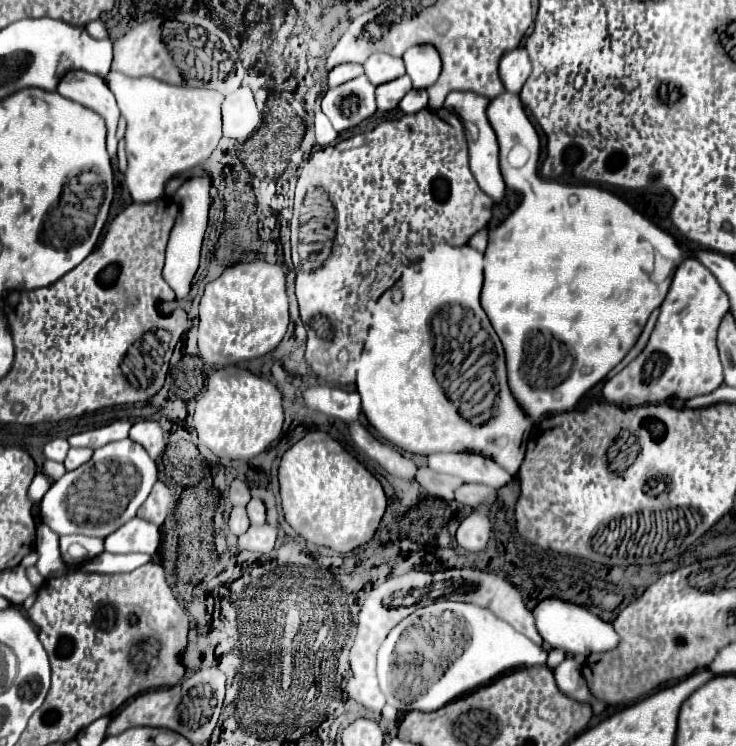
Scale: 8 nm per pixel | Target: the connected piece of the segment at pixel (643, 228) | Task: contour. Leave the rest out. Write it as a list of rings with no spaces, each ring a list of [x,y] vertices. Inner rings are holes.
[[[503,92],[493,98],[487,118],[499,140],[499,164],[505,186],[521,192],[523,198],[499,226],[489,228],[481,306],[503,342],[513,398],[531,420],[539,420],[573,410],[581,396],[625,358],[651,310],[661,306],[671,284],[669,278],[663,282],[653,280],[655,256],[679,262],[683,254],[679,254],[679,244],[673,236],[611,192],[539,178],[535,174],[537,162],[533,162],[533,156],[539,156],[539,134],[527,118],[519,96]]]

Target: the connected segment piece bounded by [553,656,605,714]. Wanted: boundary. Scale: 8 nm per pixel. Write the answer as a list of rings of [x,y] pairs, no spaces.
[[[573,656],[565,658],[565,660],[553,670],[553,674],[555,674],[555,682],[557,682],[559,690],[565,692],[567,696],[577,698],[577,700],[583,700],[583,702],[591,702],[593,712],[599,714],[599,712],[605,710],[605,704],[595,702],[595,700],[591,698],[589,688],[587,688],[587,684],[585,684],[585,678],[581,676],[579,664],[581,664],[581,662],[575,660]]]

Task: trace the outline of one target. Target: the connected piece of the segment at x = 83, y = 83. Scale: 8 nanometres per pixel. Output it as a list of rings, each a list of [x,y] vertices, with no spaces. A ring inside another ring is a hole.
[[[69,70],[61,78],[57,92],[73,102],[79,102],[79,104],[91,108],[93,112],[97,112],[105,120],[107,152],[109,152],[111,162],[115,162],[117,160],[115,130],[117,130],[117,120],[119,120],[119,108],[117,108],[115,96],[111,94],[105,80],[95,74],[87,74],[83,70]]]

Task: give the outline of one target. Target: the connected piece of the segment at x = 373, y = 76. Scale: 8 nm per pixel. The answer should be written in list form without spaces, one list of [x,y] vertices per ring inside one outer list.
[[[377,52],[377,54],[369,56],[363,66],[365,66],[367,78],[375,86],[379,86],[383,82],[389,82],[389,80],[395,80],[395,78],[405,74],[403,58],[395,58],[391,54],[383,54],[383,52]]]

